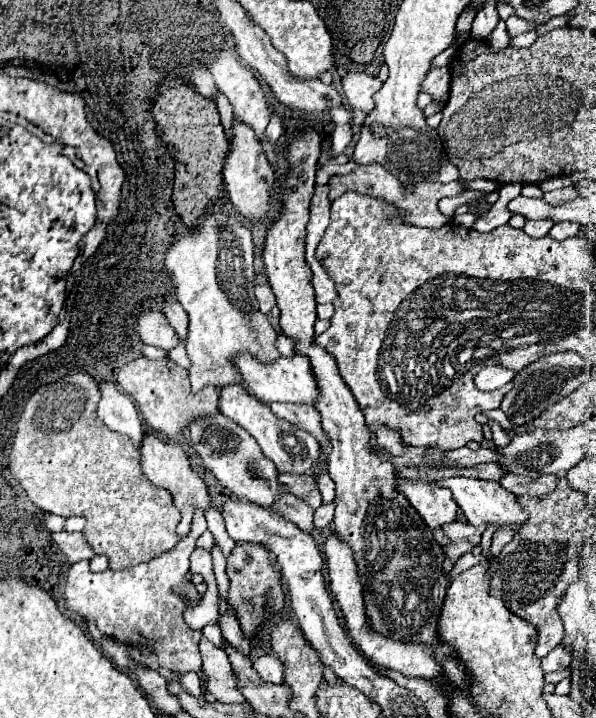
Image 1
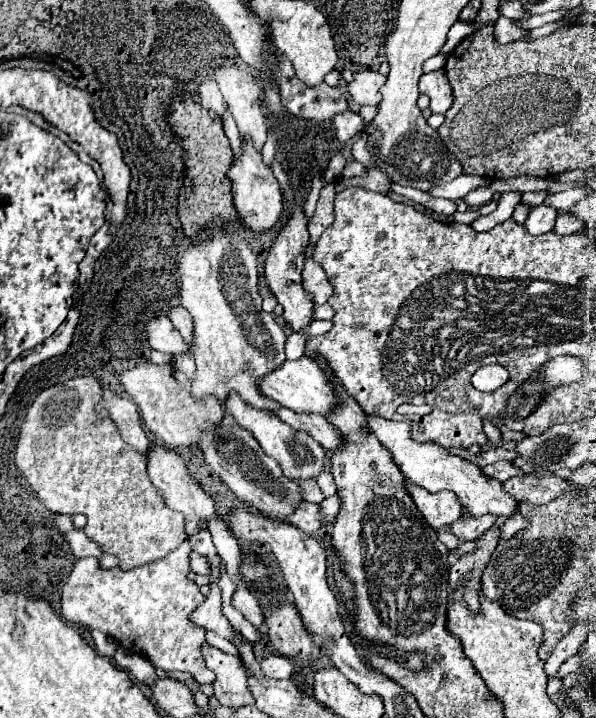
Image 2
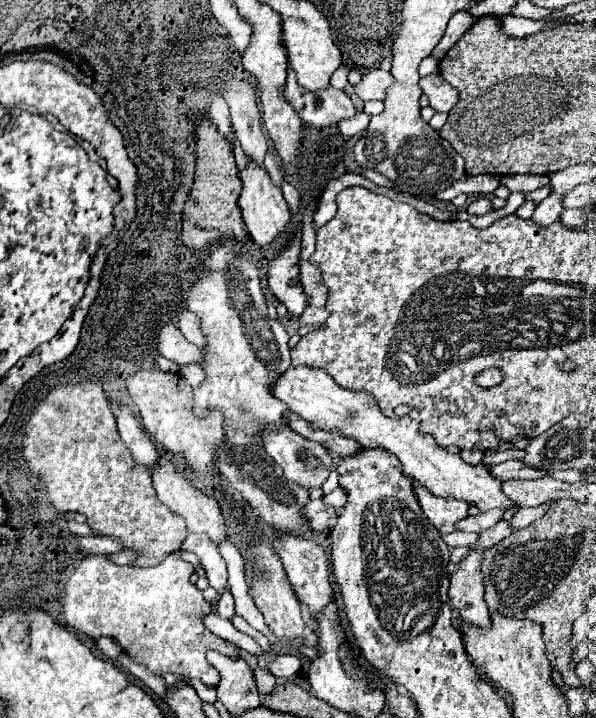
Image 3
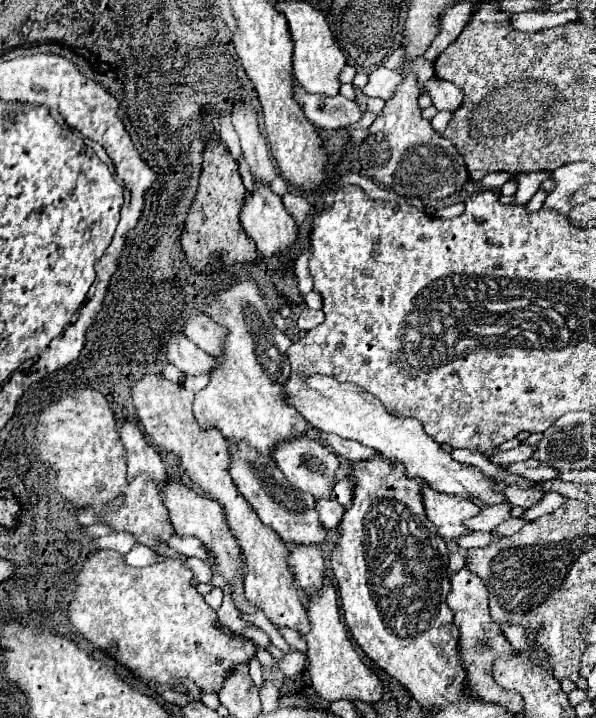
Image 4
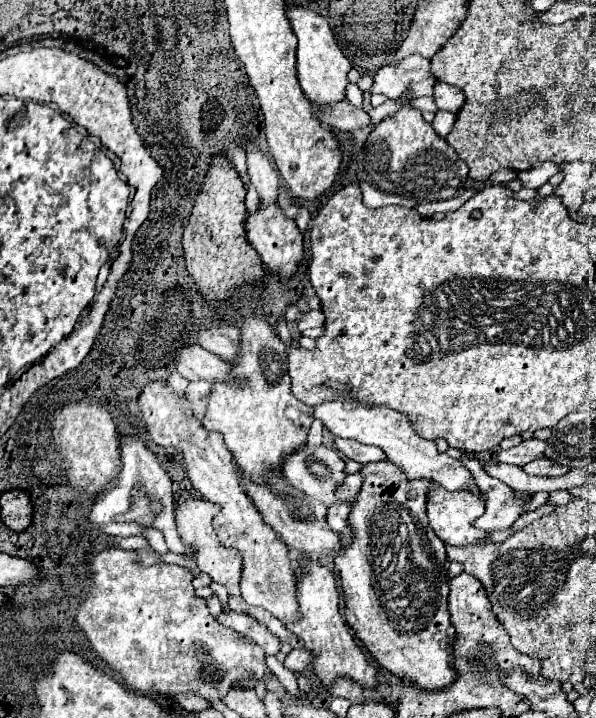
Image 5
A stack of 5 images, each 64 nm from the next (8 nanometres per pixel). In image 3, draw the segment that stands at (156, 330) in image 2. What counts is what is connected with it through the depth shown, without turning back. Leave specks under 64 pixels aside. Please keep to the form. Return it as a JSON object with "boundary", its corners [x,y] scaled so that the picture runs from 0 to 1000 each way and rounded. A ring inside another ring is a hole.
{"boundary":[[[275,451],[262,471],[265,471],[265,487],[275,499],[292,501],[295,507],[336,504],[336,485],[309,474],[305,462],[292,451]]]}

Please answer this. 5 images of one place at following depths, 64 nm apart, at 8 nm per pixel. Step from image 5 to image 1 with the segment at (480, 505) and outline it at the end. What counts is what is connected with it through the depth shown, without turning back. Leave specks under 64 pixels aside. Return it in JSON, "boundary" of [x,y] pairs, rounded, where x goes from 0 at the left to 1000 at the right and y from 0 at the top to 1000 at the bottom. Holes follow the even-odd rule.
{"boundary":[[[668,669],[664,682],[685,694],[685,699],[708,719],[711,730],[725,738],[738,738],[745,730],[762,727],[768,702],[752,680],[718,674],[718,671],[688,671]]]}

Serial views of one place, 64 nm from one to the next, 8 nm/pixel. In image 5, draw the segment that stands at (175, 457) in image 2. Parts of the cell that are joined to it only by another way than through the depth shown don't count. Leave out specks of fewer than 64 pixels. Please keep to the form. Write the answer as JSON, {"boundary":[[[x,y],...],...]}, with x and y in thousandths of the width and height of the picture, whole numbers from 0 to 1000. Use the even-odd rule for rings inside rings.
{"boundary":[[[299,694],[299,696],[292,696],[292,708],[295,708],[295,735],[299,735],[302,749],[326,763],[326,777],[332,783],[332,791],[339,797],[346,797],[359,811],[369,811],[369,813],[376,813],[383,819],[383,827],[386,827],[383,844],[393,852],[409,852],[409,855],[430,861],[460,886],[466,886],[470,894],[477,894],[477,880],[483,880],[483,877],[477,877],[477,869],[470,864],[463,864],[460,858],[450,858],[450,852],[443,852],[440,847],[416,844],[409,838],[409,833],[403,830],[399,813],[403,813],[403,805],[406,805],[406,777],[403,777],[403,772],[396,766],[389,766],[389,763],[383,766],[379,760],[372,760],[372,755],[366,752],[366,744],[359,738],[359,730],[356,730],[359,719],[369,713],[369,705],[362,705],[359,699],[349,699],[342,694]]]}

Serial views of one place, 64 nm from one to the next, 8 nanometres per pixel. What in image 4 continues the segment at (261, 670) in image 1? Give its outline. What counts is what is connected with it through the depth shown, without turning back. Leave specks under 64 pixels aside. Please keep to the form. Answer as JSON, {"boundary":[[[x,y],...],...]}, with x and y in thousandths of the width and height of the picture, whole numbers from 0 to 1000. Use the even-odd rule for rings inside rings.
{"boundary":[[[483,908],[473,914],[473,919],[466,919],[466,933],[477,942],[497,942],[507,939],[513,933],[513,911],[507,908]]]}

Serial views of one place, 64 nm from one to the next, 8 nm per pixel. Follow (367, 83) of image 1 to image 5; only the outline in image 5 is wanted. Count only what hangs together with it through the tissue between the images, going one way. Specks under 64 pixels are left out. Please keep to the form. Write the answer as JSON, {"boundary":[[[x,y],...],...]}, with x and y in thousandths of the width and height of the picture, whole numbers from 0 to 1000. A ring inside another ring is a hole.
{"boundary":[[[691,75],[678,81],[668,92],[641,92],[628,103],[628,117],[621,123],[624,131],[644,131],[648,136],[671,136],[678,123],[691,123],[691,134],[725,134],[728,106],[721,100],[721,84],[705,75]]]}

